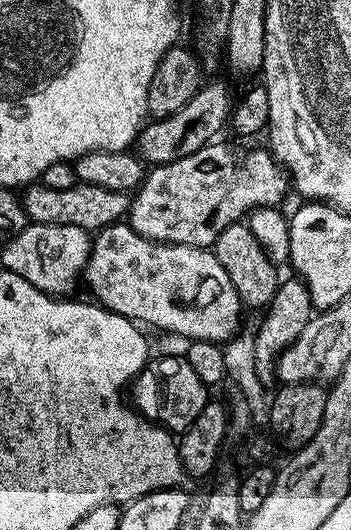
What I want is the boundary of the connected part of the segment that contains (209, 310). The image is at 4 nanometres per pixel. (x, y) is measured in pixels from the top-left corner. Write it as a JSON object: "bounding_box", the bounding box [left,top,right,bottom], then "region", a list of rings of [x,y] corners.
{"bounding_box":[82,222,241,342],"region":[[[120,222],[118,224],[110,224],[107,228],[98,229],[94,233],[91,242],[91,253],[87,259],[87,264],[83,268],[82,279],[87,280],[87,288],[96,296],[98,303],[106,308],[108,312],[116,312],[126,318],[126,320],[134,320],[140,325],[148,326],[152,324],[155,328],[160,328],[163,332],[172,332],[175,336],[187,336],[188,341],[192,340],[213,340],[216,342],[227,342],[240,331],[239,327],[239,308],[241,309],[241,301],[237,290],[233,286],[233,282],[229,282],[229,274],[225,274],[225,266],[221,266],[221,262],[217,262],[214,251],[206,248],[194,248],[193,246],[185,246],[184,244],[162,244],[156,240],[145,238],[141,234],[137,234],[131,229],[130,223]]]}

